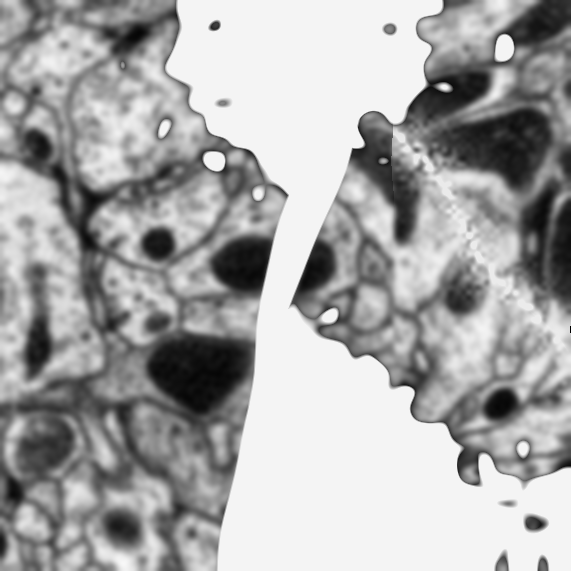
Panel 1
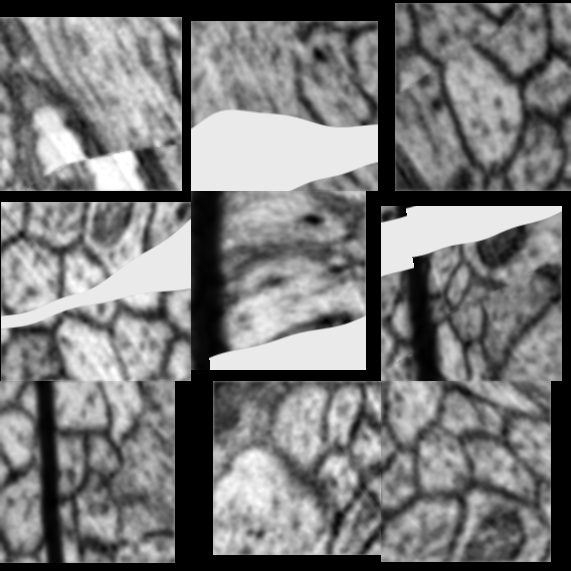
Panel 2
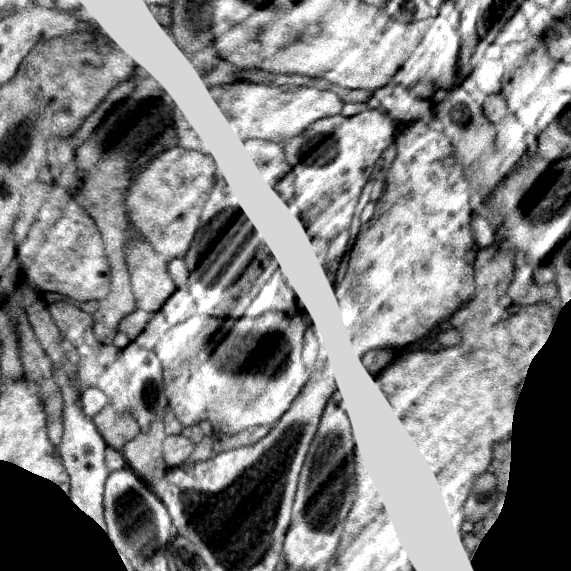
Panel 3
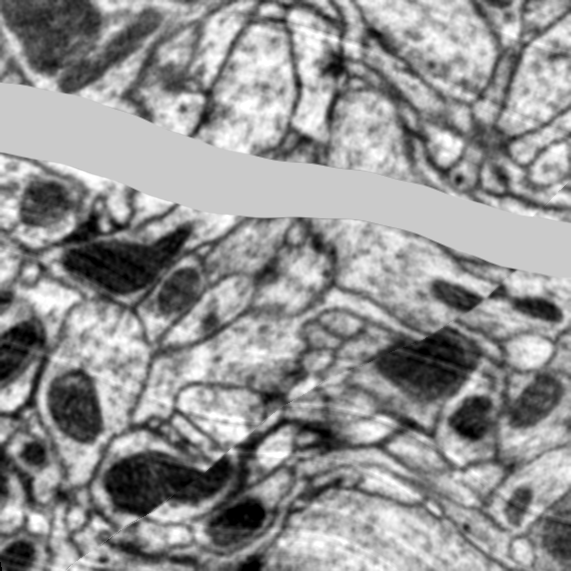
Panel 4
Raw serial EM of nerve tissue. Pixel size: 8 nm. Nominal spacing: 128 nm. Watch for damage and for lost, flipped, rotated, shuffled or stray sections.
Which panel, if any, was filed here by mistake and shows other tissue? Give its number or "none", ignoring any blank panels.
2

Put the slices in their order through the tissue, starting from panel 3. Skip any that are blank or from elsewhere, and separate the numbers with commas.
3, 1, 4

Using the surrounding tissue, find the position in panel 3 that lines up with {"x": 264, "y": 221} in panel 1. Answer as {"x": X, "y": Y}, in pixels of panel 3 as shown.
{"x": 255, "y": 275}

